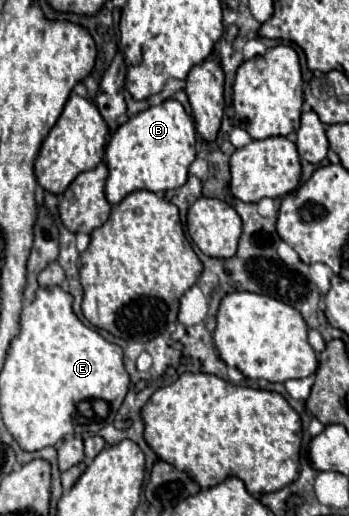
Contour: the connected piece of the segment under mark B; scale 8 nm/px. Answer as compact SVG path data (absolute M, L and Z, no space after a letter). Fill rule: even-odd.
M175 98L151 106L129 118L111 136L109 148L105 152L109 168L109 178L105 186L107 200L111 204L117 204L135 190L167 192L183 186L189 176L189 166L195 160L195 142L197 132L193 118Z

